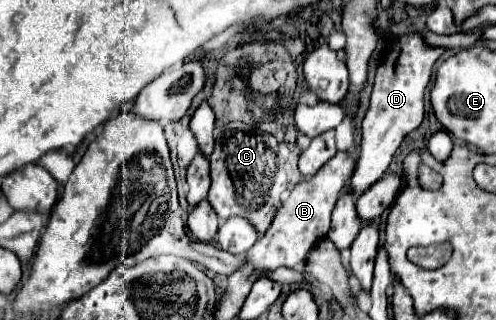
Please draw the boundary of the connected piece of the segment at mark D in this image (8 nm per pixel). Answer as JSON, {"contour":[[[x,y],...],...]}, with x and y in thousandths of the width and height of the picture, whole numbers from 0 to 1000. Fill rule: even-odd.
{"contour":[[[815,103],[790,128],[778,184],[758,222],[746,334],[730,378],[730,478],[718,541],[706,566],[706,603],[730,609],[746,591],[782,528],[810,434],[835,409],[855,372],[855,284],[871,241],[871,209],[895,166],[895,147],[871,147],[855,128],[851,103]]]}

